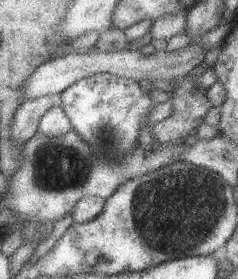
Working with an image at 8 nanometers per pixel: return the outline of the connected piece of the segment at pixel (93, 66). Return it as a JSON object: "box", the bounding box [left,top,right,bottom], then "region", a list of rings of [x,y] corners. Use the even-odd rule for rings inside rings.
{"box":[21,42,207,99],"region":[[[193,42],[186,48],[176,51],[158,51],[152,55],[143,55],[140,50],[121,51],[121,52],[100,52],[90,49],[84,52],[69,51],[61,57],[50,60],[42,64],[21,86],[23,96],[27,99],[35,99],[45,95],[62,94],[67,88],[79,82],[83,78],[95,76],[97,73],[109,73],[123,78],[133,80],[149,80],[173,82],[178,78],[188,75],[195,66],[205,62],[207,51],[201,42]]]}

